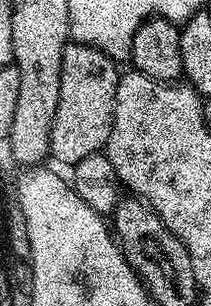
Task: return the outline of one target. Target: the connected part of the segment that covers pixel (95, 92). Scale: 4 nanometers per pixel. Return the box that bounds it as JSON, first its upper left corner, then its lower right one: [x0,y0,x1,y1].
[50,40,120,167]

